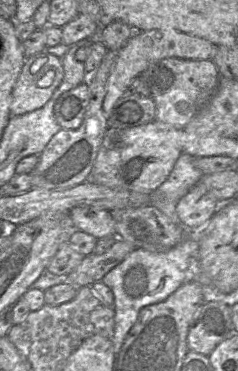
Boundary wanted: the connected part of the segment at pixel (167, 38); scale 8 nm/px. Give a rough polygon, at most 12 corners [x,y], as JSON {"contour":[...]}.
{"contour":[[173,28],[135,31],[118,50],[102,104],[171,57],[212,60],[217,46]]}

